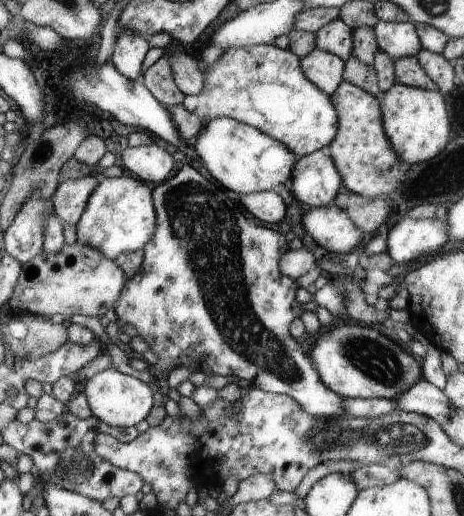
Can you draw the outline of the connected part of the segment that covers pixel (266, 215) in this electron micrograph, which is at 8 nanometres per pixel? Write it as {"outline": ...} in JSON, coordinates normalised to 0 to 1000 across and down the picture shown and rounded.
{"outline":[[[565,368],[526,376],[522,382],[526,405],[532,405],[545,422],[573,432],[571,436],[603,432],[616,421],[616,399],[599,368]]]}

